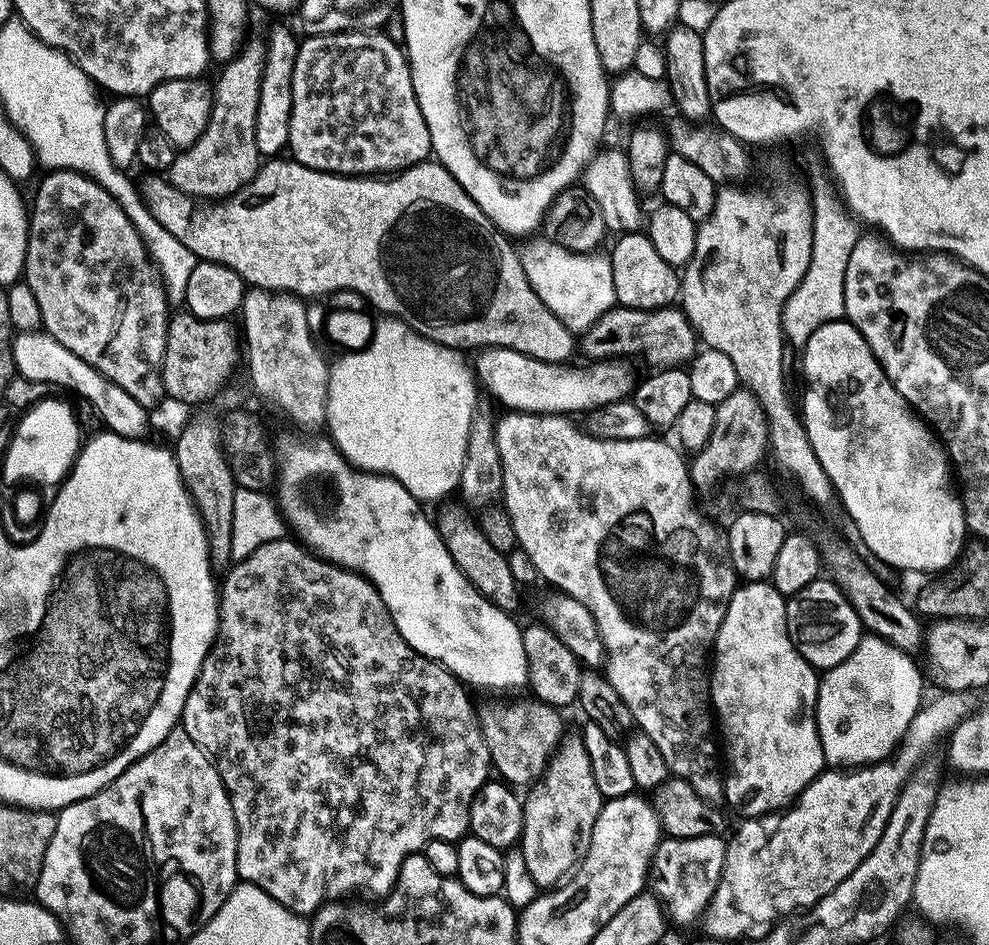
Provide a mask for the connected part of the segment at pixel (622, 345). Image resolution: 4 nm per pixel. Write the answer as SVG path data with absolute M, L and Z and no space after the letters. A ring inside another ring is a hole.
M614 306L606 314L602 314L587 332L583 333L584 352L596 362L604 362L609 358L624 358L635 352L643 353L658 342L671 340L675 357L685 359L691 357L698 348L698 337L692 331L692 323L683 311L676 306L656 308L652 311Z

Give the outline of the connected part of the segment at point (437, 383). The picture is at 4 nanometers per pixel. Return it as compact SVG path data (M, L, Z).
M380 318L375 321L375 328L373 330L372 340L365 346L365 348L361 349L360 351L345 351L343 353L344 357L341 358L337 364L333 363L331 365L330 371L328 373L328 411L326 413L326 420L327 423L336 424L336 434L334 433L334 441L337 447L340 450L341 455L345 457L345 459L352 464L353 467L358 469L363 469L366 472L374 472L382 476L392 476L397 480L406 491L409 492L415 500L419 500L421 502L427 502L427 500L440 500L443 501L445 498L443 496L448 496L457 491L460 486L460 475L462 474L463 470L463 462L466 458L467 454L467 442L468 436L474 431L474 425L472 425L472 411L476 408L476 388L478 389L478 380L477 377L474 375L473 369L470 367L469 361L468 364L466 361L463 360L461 353L457 351L455 348L447 348L444 344L436 344L433 340L427 340L422 334L418 334L411 328L410 325L404 323L403 320L399 318Z

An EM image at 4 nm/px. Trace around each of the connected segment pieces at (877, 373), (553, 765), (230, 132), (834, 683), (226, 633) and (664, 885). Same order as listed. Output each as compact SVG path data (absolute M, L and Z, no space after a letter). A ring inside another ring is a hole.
M847 319L843 320L831 320L829 324L823 324L821 328L818 330L814 330L814 334L810 334L810 338L808 339L807 344L803 345L802 352L804 352L804 376L808 379L808 389L804 392L804 412L802 408L802 419L804 422L804 429L806 430L806 434L810 438L810 446L814 446L814 454L818 454L818 462L822 462L822 470L826 470L826 474L830 478L830 482L832 483L833 488L836 489L836 494L839 500L839 503L844 504L844 508L846 511L847 519L852 520L858 526L858 530L860 531L860 540L862 544L865 544L866 547L869 548L870 551L873 552L874 555L877 556L878 559L881 560L884 564L889 564L892 568L905 568L908 572L932 572L928 574L940 574L945 570L951 569L953 567L952 559L956 556L956 551L959 550L960 547L964 544L964 536L966 537L966 525L964 523L964 506L961 500L961 497L957 495L954 491L952 493L952 488L948 485L948 476L950 480L950 461L948 458L948 453L945 452L943 443L938 439L935 431L917 413L914 411L911 404L908 403L906 398L902 398L902 394L898 394L898 390L892 383L890 382L890 378L888 375L884 373L883 366L878 362L878 358L876 355L870 350L870 346L866 342L866 338L862 335L861 332L856 329L853 324L848 323Z
M568 734L561 739L548 761L547 768L544 769L543 784L544 792L532 792L528 797L525 795L522 800L524 805L522 851L529 881L535 887L537 884L540 890L548 890L559 885L588 852L594 822L598 822L598 814L606 803L606 797L600 793L598 786L594 786L594 770L590 770L590 754L586 754L583 735Z
M247 41L242 51L220 68L220 81L214 84L212 119L196 142L183 149L168 169L166 176L172 185L188 196L197 198L227 198L248 185L262 163L257 148L256 122L261 74L267 45Z
M875 634L861 635L858 646L838 666L827 669L819 677L820 689L816 695L816 725L818 734L822 742L825 761L832 766L868 766L873 762L879 762L885 758L891 757L894 749L899 745L903 732L910 726L912 721L913 708L921 703L920 700L920 672L916 669L916 664L911 660L909 653L902 648L896 648L889 640L883 640L881 636Z
M285 538L258 546L258 550L254 550L254 554L250 554L244 560L235 561L227 569L226 575L228 577L225 578L224 584L222 580L218 588L218 607L220 609L218 642L212 645L210 654L204 660L203 668L200 669L200 677L196 680L196 686L190 690L190 694L186 698L182 727L186 734L190 734L193 742L203 752L208 753L209 757L214 761L216 768L220 771L224 788L228 792L228 797L234 810L234 818L236 819L236 829L238 830L238 846L236 847L237 877L241 881L266 890L266 894L270 894L270 898L274 898L279 904L292 909L297 914L312 914L325 903L324 895L327 892L336 892L339 888L345 888L348 892L354 891L355 888L365 888L366 891L373 892L376 898L383 898L396 885L400 867L407 856L419 853L424 845L432 840L459 841L469 831L470 806L476 796L476 791L489 779L490 757L488 755L488 747L484 741L484 729L481 725L480 717L477 709L472 709L471 698L464 693L464 690L466 690L465 685L457 680L447 668L442 667L436 661L426 658L422 654L418 654L404 641L398 626L394 626L394 618L386 610L386 606L374 585L365 576L360 575L359 572L339 567L331 562L325 562L313 555L311 551L305 550L299 543L296 543L297 545L291 544L290 540Z
M720 836L664 838L656 845L650 865L650 888L666 905L671 919L673 916L680 924L701 919L720 881L725 847L725 841Z

